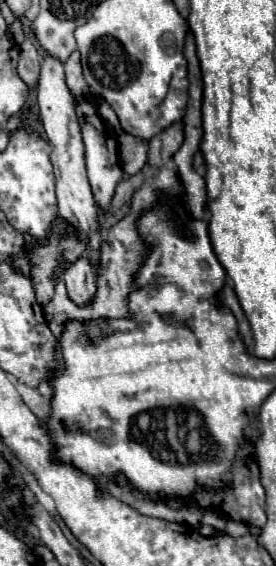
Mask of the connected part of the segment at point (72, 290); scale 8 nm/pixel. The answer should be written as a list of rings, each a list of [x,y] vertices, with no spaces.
[[[79,258],[75,264],[65,264],[63,280],[67,286],[69,300],[75,302],[77,306],[87,306],[95,298],[97,280],[87,260]]]

